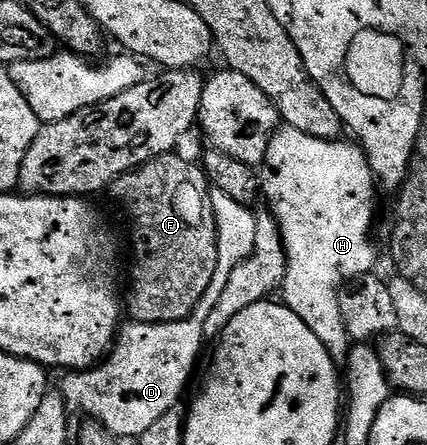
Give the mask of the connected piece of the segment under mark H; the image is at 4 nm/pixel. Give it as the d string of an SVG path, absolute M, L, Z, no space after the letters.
M284 126L268 141L266 156L258 170L263 197L268 197L267 209L280 226L288 267L282 287L283 305L288 306L318 336L322 348L338 364L347 363L350 339L346 324L342 324L340 292L346 282L367 274L376 262L376 246L372 243L372 221L376 218L378 183L372 174L368 158L355 141L333 140L306 136L293 126Z

